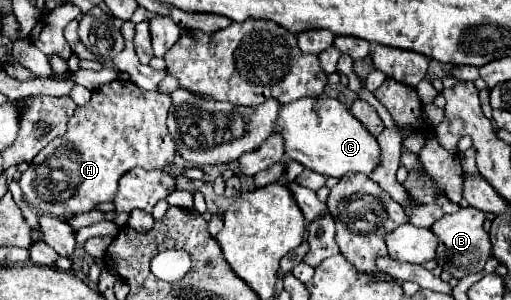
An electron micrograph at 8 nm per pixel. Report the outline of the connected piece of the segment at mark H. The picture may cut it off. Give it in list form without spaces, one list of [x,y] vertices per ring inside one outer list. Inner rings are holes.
[[[115,80],[93,92],[87,106],[79,106],[67,124],[67,134],[49,142],[31,162],[31,166],[21,174],[21,190],[29,206],[35,210],[45,210],[47,214],[59,214],[61,220],[69,220],[79,212],[91,212],[101,202],[115,198],[119,188],[119,178],[131,168],[165,168],[173,164],[177,156],[177,144],[167,130],[167,112],[171,108],[171,98],[163,92],[145,92],[129,80]]]

